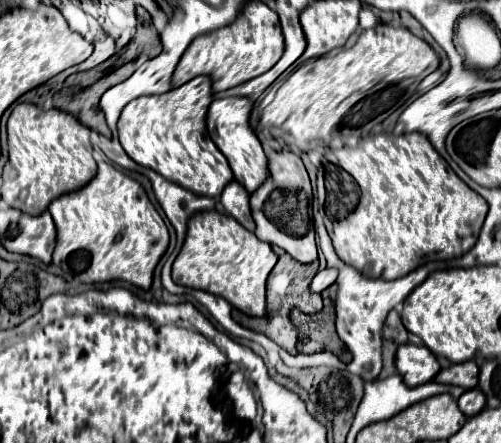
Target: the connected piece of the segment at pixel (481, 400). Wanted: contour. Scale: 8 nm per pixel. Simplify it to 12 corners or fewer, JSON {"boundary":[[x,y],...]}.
{"boundary":[[477,387],[459,397],[459,409],[467,417],[485,407],[485,395]]}

